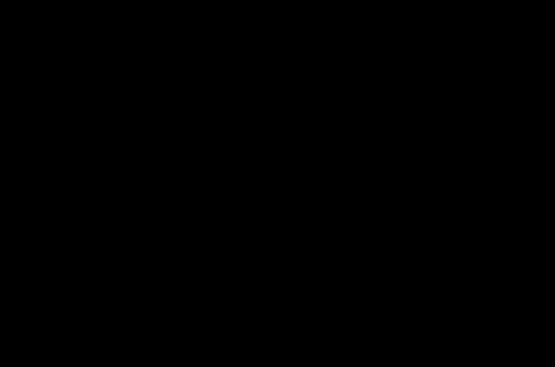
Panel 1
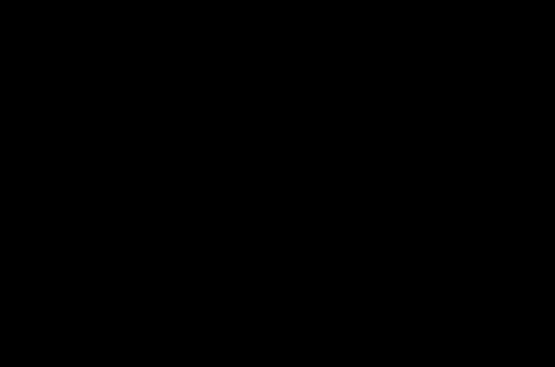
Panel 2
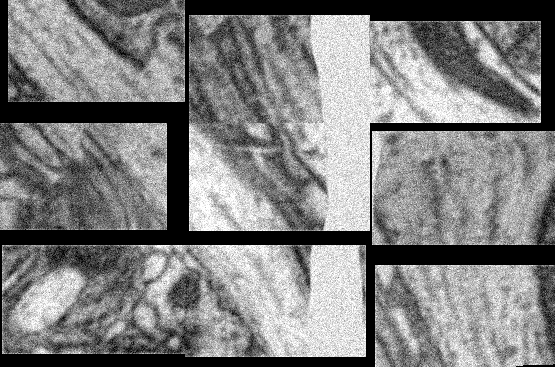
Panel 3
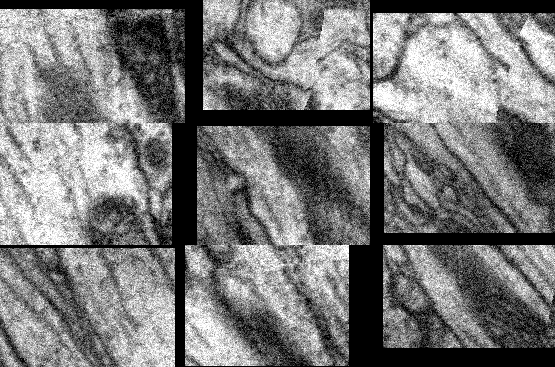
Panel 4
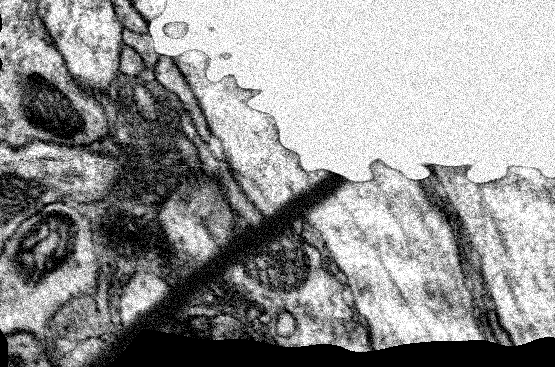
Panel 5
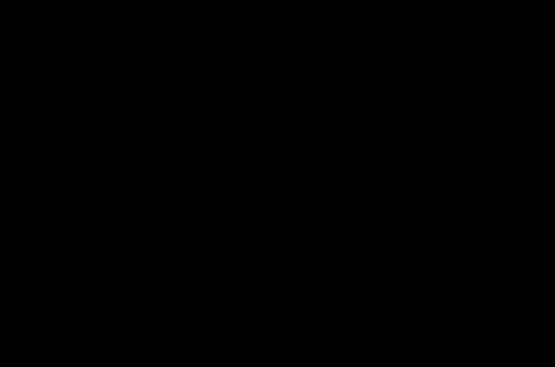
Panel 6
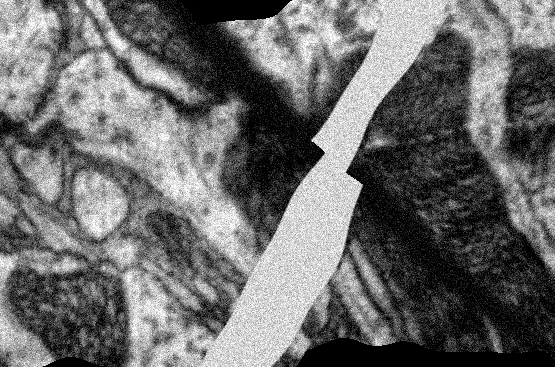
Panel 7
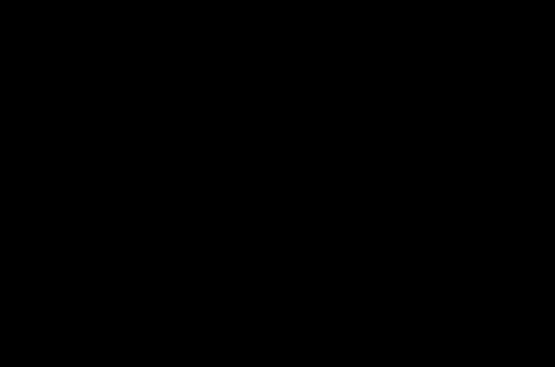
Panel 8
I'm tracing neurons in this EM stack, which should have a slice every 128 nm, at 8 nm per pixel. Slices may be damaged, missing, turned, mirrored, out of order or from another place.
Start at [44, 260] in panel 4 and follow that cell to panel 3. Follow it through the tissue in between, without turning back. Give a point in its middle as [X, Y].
[227, 44]

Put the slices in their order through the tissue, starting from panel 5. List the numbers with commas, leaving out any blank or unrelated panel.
5, 3, 4, 7

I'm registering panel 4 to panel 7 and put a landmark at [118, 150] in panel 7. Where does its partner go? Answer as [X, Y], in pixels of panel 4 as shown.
[464, 112]

